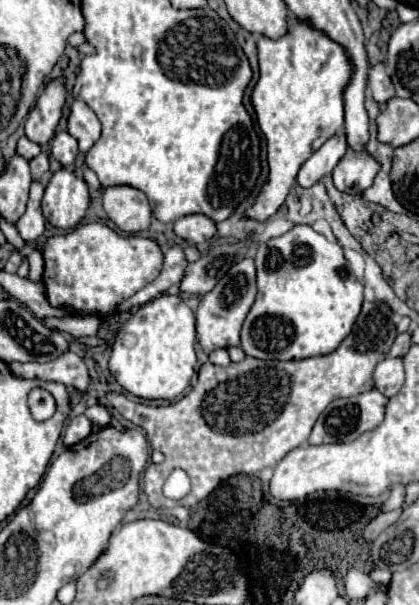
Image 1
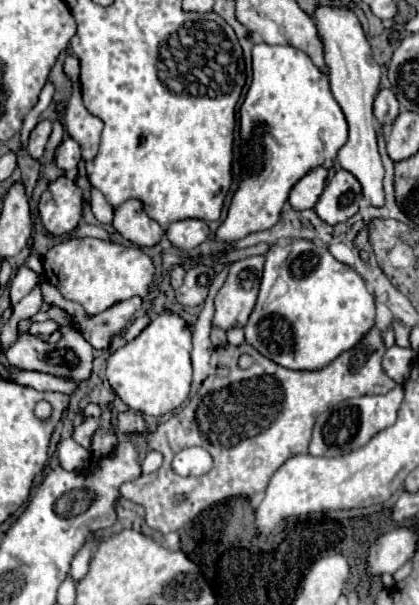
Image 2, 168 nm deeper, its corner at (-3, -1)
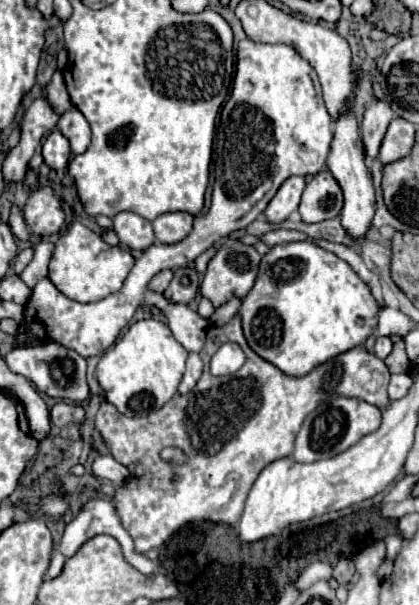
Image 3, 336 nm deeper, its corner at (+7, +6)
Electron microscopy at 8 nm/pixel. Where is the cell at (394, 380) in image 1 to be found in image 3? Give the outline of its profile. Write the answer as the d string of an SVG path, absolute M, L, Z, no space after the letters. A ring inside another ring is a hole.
M376 337L376 347L374 353L378 359L386 359L392 351L392 339L390 337Z

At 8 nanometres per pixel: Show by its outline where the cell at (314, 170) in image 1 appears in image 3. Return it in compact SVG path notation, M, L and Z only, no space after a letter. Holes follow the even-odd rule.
M290 177L284 181L284 185L278 189L274 199L266 207L266 217L270 223L280 223L290 217L292 211L298 209L300 197L304 193L306 179L304 177Z

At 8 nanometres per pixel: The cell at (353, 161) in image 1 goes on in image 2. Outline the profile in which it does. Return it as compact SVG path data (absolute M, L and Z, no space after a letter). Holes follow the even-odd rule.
M336 170L322 196L318 198L314 210L318 218L330 226L346 222L358 212L362 200L362 188L354 176L346 170Z

